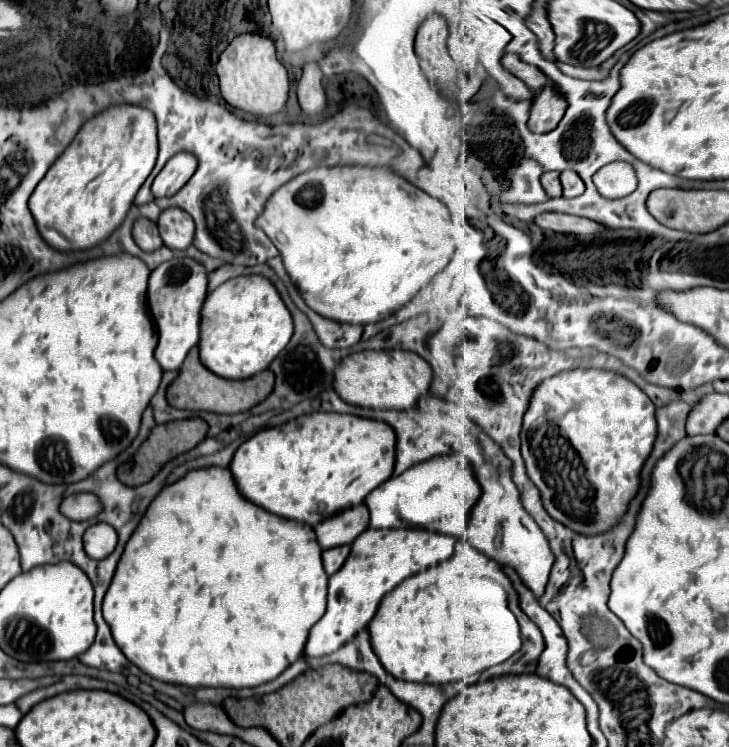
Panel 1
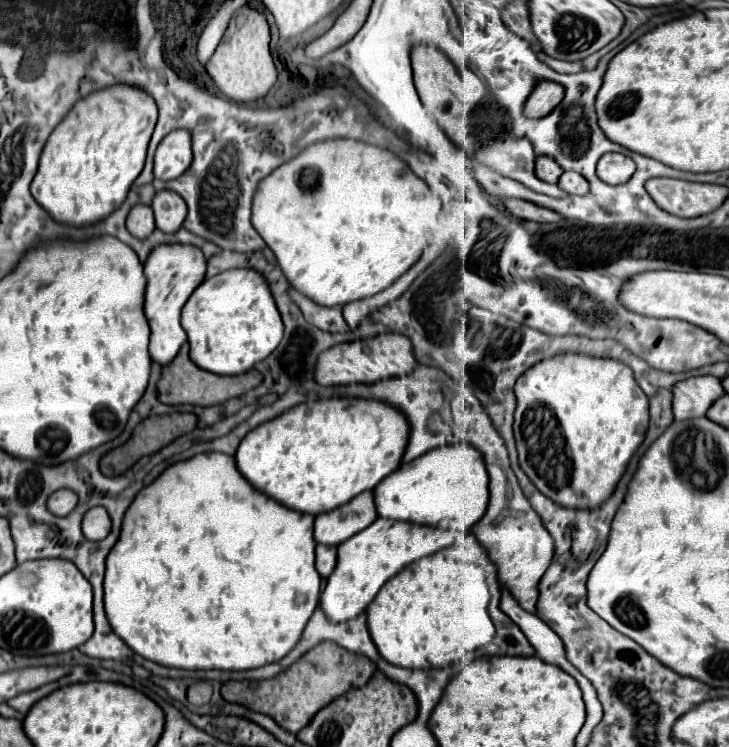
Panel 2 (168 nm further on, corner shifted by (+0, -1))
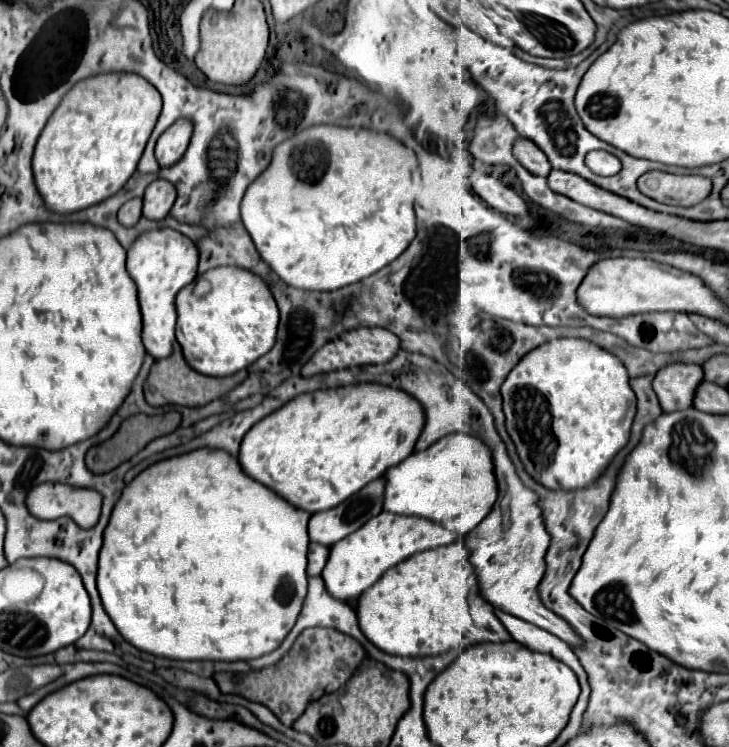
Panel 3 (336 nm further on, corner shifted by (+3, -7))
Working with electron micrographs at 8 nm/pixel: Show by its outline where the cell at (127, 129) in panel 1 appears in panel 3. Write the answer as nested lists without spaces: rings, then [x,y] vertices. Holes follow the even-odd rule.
[[[107,72],[77,82],[47,120],[33,154],[33,174],[39,194],[53,212],[69,214],[113,196],[137,170],[137,162],[161,114],[161,94],[133,72]]]

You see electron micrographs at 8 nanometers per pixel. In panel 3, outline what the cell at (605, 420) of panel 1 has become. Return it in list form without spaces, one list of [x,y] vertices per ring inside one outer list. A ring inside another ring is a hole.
[[[557,338],[557,340],[549,340],[537,348],[533,348],[533,352],[527,352],[517,366],[509,372],[509,376],[505,378],[505,382],[501,384],[501,396],[503,396],[503,412],[507,418],[507,432],[511,436],[511,440],[517,446],[517,454],[521,458],[521,462],[525,464],[525,470],[543,486],[547,488],[563,488],[563,490],[577,490],[577,488],[585,488],[591,482],[595,482],[601,472],[607,468],[607,464],[611,462],[611,458],[627,444],[629,440],[629,430],[631,430],[631,422],[635,418],[635,394],[629,386],[629,374],[625,372],[625,366],[617,360],[617,356],[613,356],[611,352],[605,352],[601,346],[589,342],[589,340],[581,340],[581,338]]]

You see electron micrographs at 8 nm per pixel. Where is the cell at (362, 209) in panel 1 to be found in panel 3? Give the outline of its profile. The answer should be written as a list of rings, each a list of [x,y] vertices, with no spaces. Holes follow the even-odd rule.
[[[319,124],[295,132],[273,150],[273,160],[241,200],[241,220],[259,256],[289,286],[337,290],[391,264],[415,238],[415,192],[421,186],[413,150],[387,132]]]

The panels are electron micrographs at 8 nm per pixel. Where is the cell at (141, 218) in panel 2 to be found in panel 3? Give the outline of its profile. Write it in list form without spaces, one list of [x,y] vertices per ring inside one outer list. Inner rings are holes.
[[[131,198],[119,208],[119,222],[123,226],[133,226],[141,218],[141,198]]]

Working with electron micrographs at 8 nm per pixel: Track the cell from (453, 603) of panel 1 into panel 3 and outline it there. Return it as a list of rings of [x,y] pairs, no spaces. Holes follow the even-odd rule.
[[[463,540],[409,556],[405,564],[389,568],[365,598],[357,600],[359,628],[377,648],[397,656],[433,656],[457,648],[473,624],[467,602],[469,576],[473,566]]]

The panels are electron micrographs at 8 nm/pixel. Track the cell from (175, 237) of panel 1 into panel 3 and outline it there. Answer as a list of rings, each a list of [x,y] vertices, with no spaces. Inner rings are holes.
[[[163,178],[153,180],[145,188],[143,196],[143,216],[149,220],[163,220],[175,202],[175,188]]]

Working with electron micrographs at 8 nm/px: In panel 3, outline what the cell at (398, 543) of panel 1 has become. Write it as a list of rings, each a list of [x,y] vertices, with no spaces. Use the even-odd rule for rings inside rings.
[[[383,510],[379,516],[373,516],[369,524],[363,524],[357,532],[353,532],[353,536],[339,540],[331,548],[331,554],[329,554],[327,566],[321,572],[321,578],[325,580],[325,588],[329,590],[333,598],[347,602],[349,598],[359,598],[369,586],[373,586],[383,576],[387,568],[399,564],[411,554],[445,546],[455,540],[457,540],[457,534],[449,532],[447,528],[441,528],[439,524],[433,524],[417,516],[397,516]]]

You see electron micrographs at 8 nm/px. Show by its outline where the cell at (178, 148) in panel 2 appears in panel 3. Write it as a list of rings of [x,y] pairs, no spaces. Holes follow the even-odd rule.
[[[177,120],[173,122],[157,140],[155,156],[161,166],[173,166],[183,154],[185,148],[189,146],[193,132],[193,122],[191,120]]]

